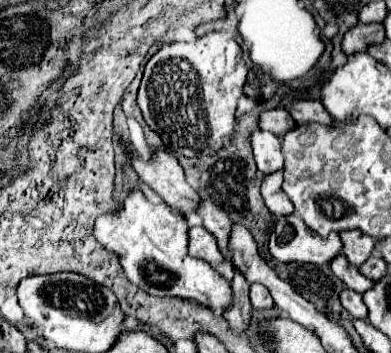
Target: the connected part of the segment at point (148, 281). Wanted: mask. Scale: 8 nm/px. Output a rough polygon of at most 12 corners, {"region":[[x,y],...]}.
{"region":[[139,189],[95,237],[151,295],[217,311],[231,287],[187,255],[187,221]]}

